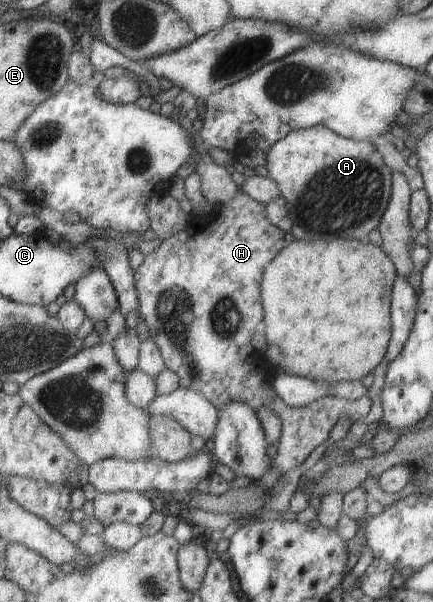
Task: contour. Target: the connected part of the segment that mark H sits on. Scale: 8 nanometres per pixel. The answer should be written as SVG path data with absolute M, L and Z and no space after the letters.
M239 191L230 201L226 201L226 203L215 208L209 214L202 214L197 218L193 218L184 229L180 229L178 233L174 233L174 235L170 235L167 239L162 240L158 249L154 249L152 253L148 253L148 255L144 257L142 264L133 274L140 318L146 322L149 337L156 343L165 369L172 371L172 374L177 376L179 387L198 391L203 398L208 399L208 401L214 405L216 410L224 409L224 405L226 405L228 401L244 401L244 403L248 403L248 407L255 413L260 407L268 407L268 409L272 409L272 411L278 415L281 422L281 435L279 436L276 446L277 454L270 461L270 469L276 469L276 471L279 471L281 474L302 464L318 445L328 443L330 429L332 429L338 421L348 421L348 423L353 424L355 421L358 421L358 419L362 419L362 417L366 416L371 406L370 398L367 394L364 394L360 399L356 399L356 401L325 396L309 402L304 406L289 407L282 402L282 399L274 392L273 387L266 383L266 369L260 367L260 365L262 365L262 357L258 357L258 353L254 351L250 341L252 341L254 331L260 329L258 323L262 321L262 305L260 305L260 281L262 278L262 271L264 267L274 259L276 253L285 247L284 234L284 232L274 227L274 225L269 223L268 219L264 217L264 207L262 207L262 204Z

